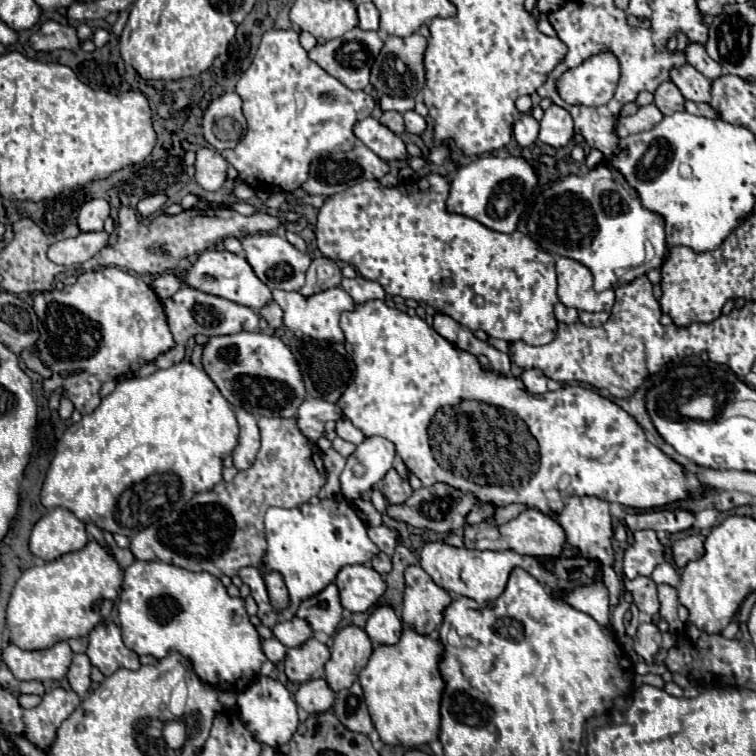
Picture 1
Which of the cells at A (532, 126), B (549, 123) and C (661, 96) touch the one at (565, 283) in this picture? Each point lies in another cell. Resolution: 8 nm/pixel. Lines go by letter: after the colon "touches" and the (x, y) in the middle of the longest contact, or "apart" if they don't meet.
A: apart
B: apart
C: apart

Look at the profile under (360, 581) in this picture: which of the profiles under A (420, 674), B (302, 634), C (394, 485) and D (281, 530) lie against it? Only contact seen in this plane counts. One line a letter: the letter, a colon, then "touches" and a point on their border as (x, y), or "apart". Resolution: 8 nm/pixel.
A: apart
B: apart
C: apart
D: touches (350, 564)

